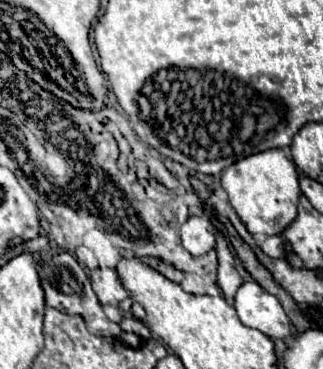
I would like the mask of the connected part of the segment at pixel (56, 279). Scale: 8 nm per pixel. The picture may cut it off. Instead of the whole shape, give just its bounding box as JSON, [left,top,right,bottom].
[39,253,121,337]

